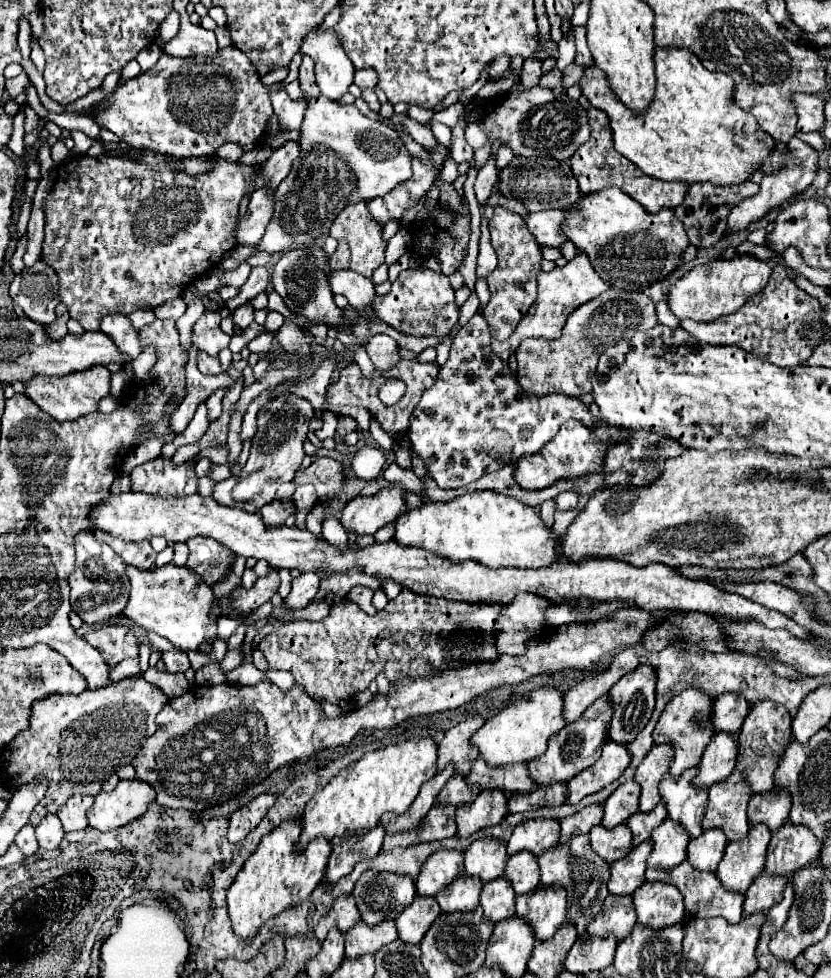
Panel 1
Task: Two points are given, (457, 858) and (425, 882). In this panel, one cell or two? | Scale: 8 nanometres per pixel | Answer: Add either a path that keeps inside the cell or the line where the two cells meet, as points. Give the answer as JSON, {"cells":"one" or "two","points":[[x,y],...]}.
{"cells":"one","points":[[428,876]]}

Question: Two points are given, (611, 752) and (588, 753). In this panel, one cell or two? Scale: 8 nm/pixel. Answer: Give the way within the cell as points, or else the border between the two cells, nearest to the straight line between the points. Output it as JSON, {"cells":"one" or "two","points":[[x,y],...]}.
{"cells":"two","points":[[567,782],[570,782],[570,779],[577,777],[582,771],[594,765],[601,757],[602,747],[609,740]]}

